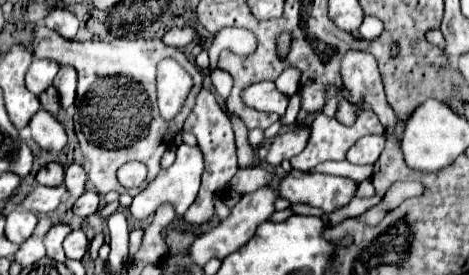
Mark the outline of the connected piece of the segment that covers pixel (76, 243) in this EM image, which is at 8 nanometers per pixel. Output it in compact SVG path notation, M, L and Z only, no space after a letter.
M71 231L65 241L63 241L63 247L65 247L65 255L69 259L83 259L83 255L87 253L87 237L83 231Z

